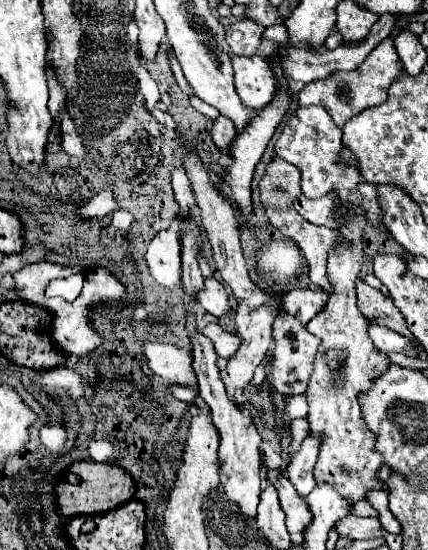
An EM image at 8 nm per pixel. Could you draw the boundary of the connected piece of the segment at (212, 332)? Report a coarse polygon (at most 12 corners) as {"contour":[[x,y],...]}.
{"contour":[[206,324],[202,334],[212,340],[216,354],[230,358],[238,338],[220,324]]}

